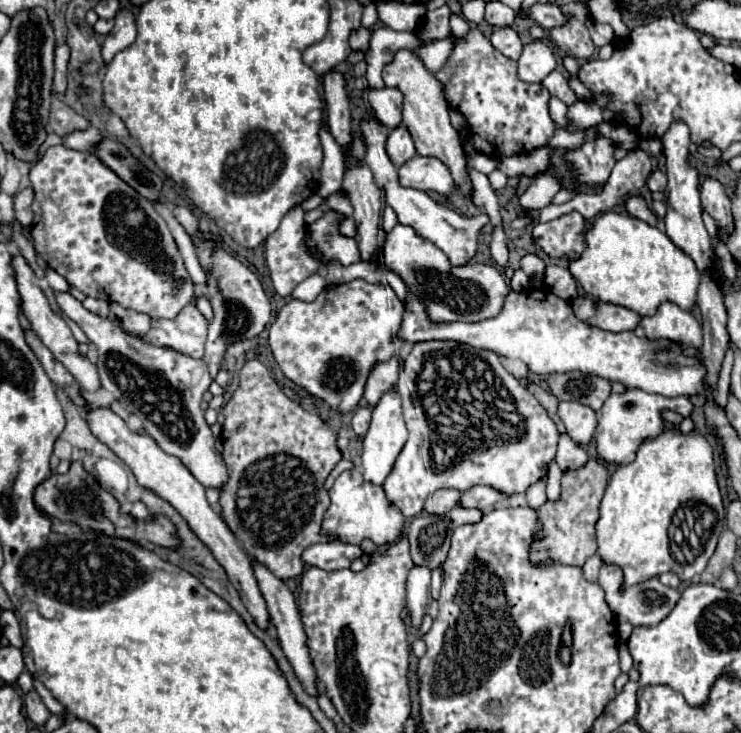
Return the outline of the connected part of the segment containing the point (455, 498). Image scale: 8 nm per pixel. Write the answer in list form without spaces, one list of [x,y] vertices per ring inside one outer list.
[[[439,489],[427,499],[425,511],[433,515],[449,513],[453,507],[459,505],[459,499],[461,499],[461,493],[457,489]]]

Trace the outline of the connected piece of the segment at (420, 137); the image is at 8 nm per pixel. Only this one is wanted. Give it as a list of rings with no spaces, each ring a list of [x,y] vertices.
[[[399,49],[393,61],[385,65],[383,81],[387,87],[397,85],[397,89],[403,93],[403,127],[407,127],[407,131],[411,133],[417,153],[439,157],[451,169],[457,187],[465,195],[469,195],[471,183],[467,177],[467,161],[465,161],[463,147],[459,145],[459,133],[449,123],[449,109],[443,97],[443,85],[435,79],[431,71],[425,69],[423,61],[409,49]]]

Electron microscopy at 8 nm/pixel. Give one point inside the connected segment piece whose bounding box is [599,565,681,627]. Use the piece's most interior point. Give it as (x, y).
(644, 605)

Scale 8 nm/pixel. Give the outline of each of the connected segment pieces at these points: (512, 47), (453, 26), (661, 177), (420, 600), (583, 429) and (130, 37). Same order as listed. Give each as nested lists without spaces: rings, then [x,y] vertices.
[[[511,27],[495,29],[493,35],[491,35],[491,45],[509,59],[519,59],[521,49],[523,49],[523,43],[521,43],[519,35]]]
[[[451,14],[450,29],[455,35],[455,39],[465,39],[465,35],[469,33],[469,21],[463,15]]]
[[[659,169],[653,171],[651,177],[647,179],[647,187],[651,191],[665,191],[665,187],[667,187],[667,175],[663,171],[659,171]]]
[[[413,567],[407,577],[407,609],[411,615],[411,625],[421,627],[423,617],[427,615],[429,603],[431,603],[431,593],[429,593],[429,583],[431,583],[431,571],[429,569],[419,569]]]
[[[561,401],[559,403],[559,417],[565,425],[567,435],[577,443],[577,445],[587,445],[593,437],[593,431],[597,427],[595,411],[587,405],[581,403],[571,403],[571,401]]]
[[[121,9],[115,15],[115,27],[113,31],[107,35],[105,45],[103,45],[103,59],[105,63],[111,61],[111,57],[115,57],[115,53],[119,53],[119,49],[125,49],[127,45],[131,45],[131,41],[135,41],[135,17],[129,9]]]

